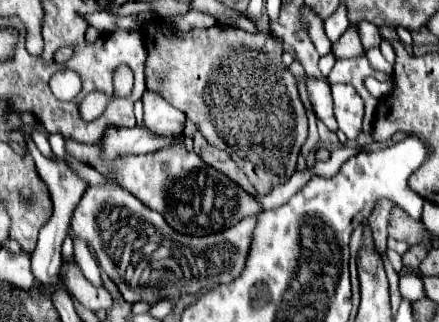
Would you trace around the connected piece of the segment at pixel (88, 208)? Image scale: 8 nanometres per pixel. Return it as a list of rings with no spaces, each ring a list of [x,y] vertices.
[[[88,187],[72,221],[72,233],[80,235],[90,247],[94,247],[98,265],[130,303],[154,303],[164,297],[178,299],[184,293],[202,293],[216,285],[230,283],[244,267],[254,227],[256,217],[248,217],[224,233],[208,237],[180,235],[160,213],[148,209],[122,187]]]

